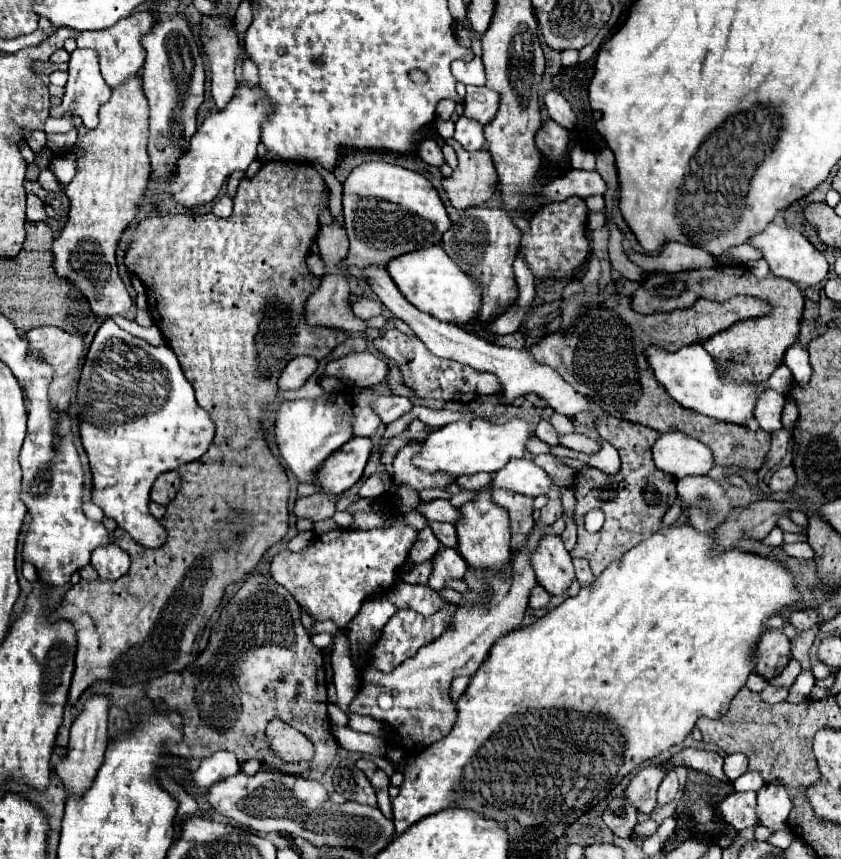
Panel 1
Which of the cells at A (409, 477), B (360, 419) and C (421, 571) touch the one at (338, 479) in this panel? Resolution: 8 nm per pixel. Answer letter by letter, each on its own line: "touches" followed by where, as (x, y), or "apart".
A: apart
B: touches (362, 436)
C: apart

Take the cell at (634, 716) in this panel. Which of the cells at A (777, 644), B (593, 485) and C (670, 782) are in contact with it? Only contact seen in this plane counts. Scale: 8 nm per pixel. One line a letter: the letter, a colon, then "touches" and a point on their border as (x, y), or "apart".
A: touches (754, 649)
B: touches (627, 551)
C: apart

